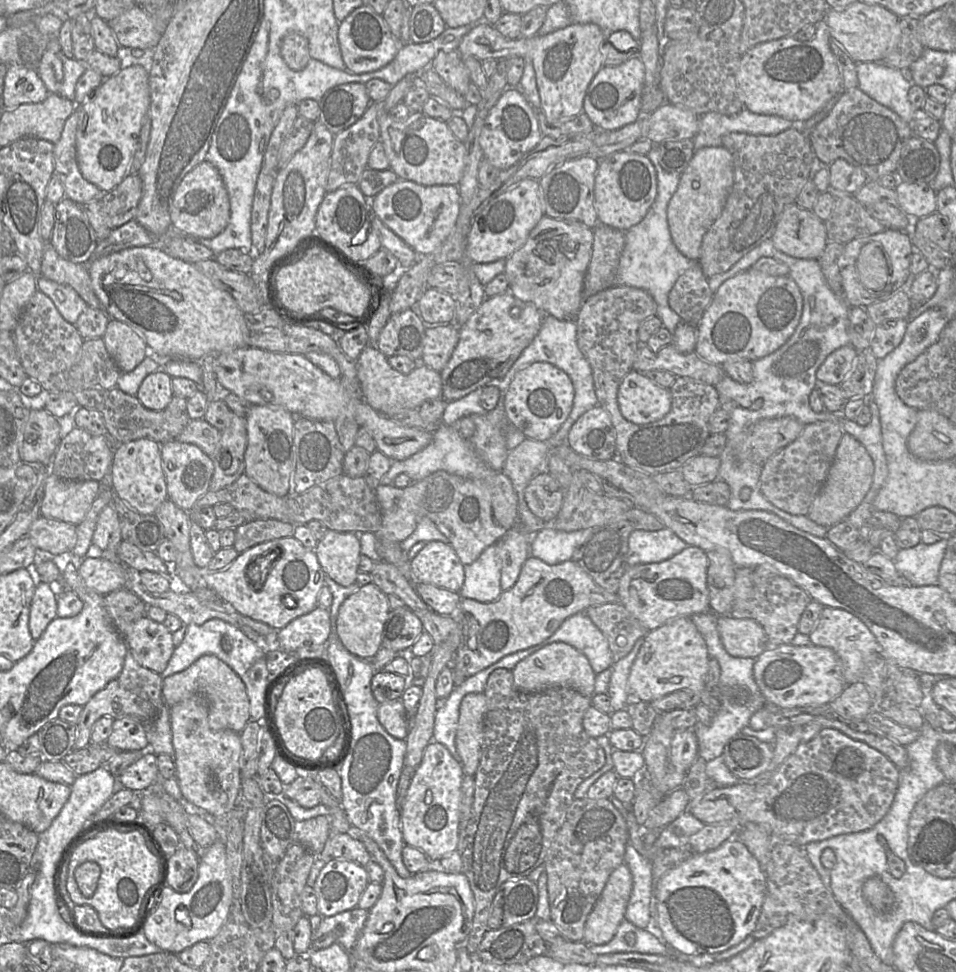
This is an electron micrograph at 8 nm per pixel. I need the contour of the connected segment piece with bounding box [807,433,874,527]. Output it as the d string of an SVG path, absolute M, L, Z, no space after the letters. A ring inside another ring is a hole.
M844 433L836 449L833 463L829 469L826 481L814 498L807 516L815 523L831 527L847 520L847 516L862 502L873 481L874 463L866 448L853 436Z

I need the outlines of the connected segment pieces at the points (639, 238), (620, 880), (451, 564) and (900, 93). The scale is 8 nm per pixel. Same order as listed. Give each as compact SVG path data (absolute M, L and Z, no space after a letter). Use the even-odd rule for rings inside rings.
M654 145L646 156L656 170L657 196L643 220L625 232L625 245L615 275L615 285L628 285L647 291L657 304L656 315L660 318L662 326L673 335L682 319L670 307L668 295L678 277L697 261L685 257L678 250L668 225L668 205L678 188L681 174L670 174L661 167L657 145Z
M623 862L610 874L587 917L583 937L586 944L603 945L613 938L617 927L624 919L632 887L631 871Z
M430 541L410 561L417 583L459 592L465 581L464 566L450 544Z
M860 62L856 63L856 71L858 87L908 124L914 112L908 99L908 91L913 83L903 77L900 69L882 62Z

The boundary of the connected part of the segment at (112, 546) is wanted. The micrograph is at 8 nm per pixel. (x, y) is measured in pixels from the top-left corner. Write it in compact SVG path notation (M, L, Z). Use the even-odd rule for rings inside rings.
M109 505L98 516L92 538L92 546L85 557L101 557L120 562L117 549L122 541L120 521L117 512Z

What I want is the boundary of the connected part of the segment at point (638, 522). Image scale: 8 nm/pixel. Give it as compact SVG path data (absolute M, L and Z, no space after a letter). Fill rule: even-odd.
M631 507L625 513L606 524L590 529L590 536L575 550L572 559L600 587L610 593L618 593L619 582L628 567L629 536L634 530L658 531L664 524L650 512Z

